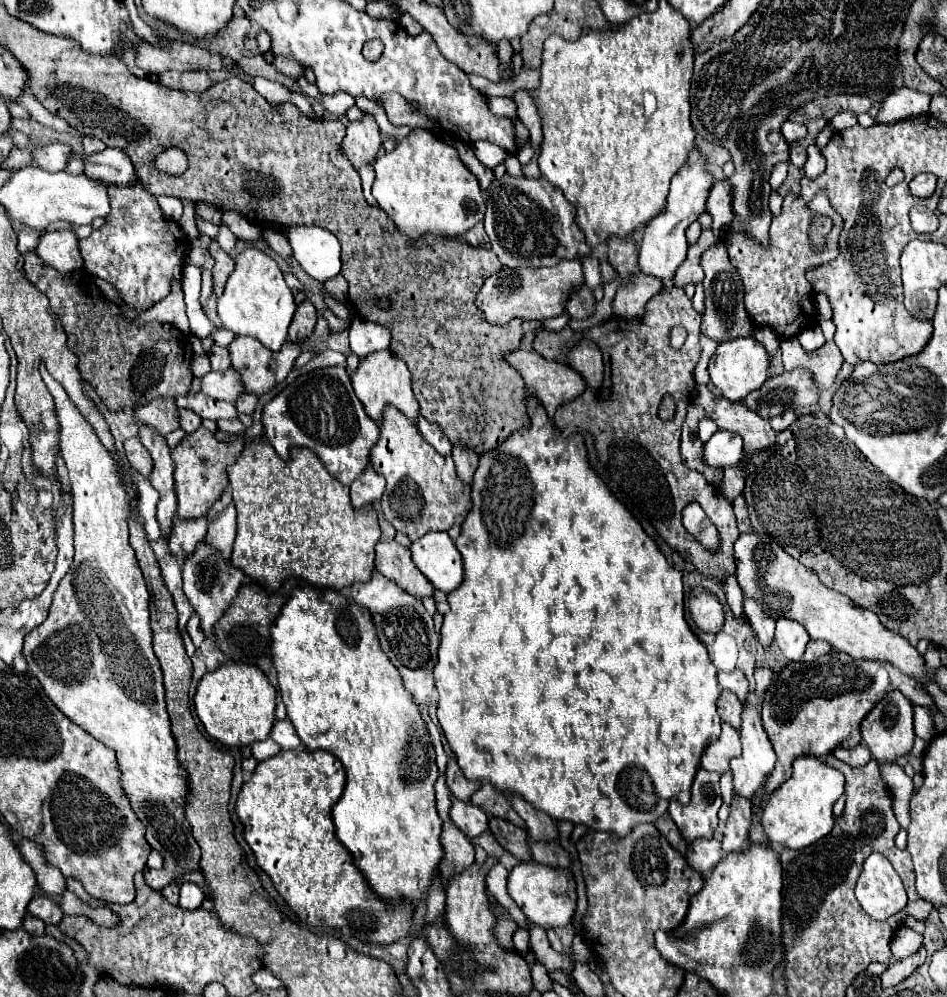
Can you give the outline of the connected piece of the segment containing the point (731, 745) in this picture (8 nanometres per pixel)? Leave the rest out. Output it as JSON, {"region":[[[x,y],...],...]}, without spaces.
{"region":[[[721,723],[721,735],[715,743],[707,745],[707,751],[701,755],[701,767],[709,771],[729,771],[729,759],[741,753],[741,739],[739,733],[729,725]]]}

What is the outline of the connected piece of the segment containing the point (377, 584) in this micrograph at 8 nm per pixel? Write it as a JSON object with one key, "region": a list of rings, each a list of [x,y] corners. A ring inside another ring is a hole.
{"region":[[[373,571],[371,581],[367,581],[367,583],[353,583],[349,595],[351,595],[353,601],[357,601],[359,605],[365,605],[373,613],[379,643],[381,643],[383,651],[387,653],[387,657],[391,659],[391,663],[401,673],[401,679],[403,679],[403,685],[407,687],[407,691],[419,703],[421,713],[423,713],[423,721],[429,729],[429,735],[433,739],[433,747],[435,747],[435,753],[437,753],[437,767],[440,773],[445,774],[447,755],[445,755],[441,739],[439,739],[441,733],[439,733],[439,727],[429,719],[427,709],[423,705],[425,697],[435,687],[433,685],[433,667],[437,663],[437,647],[439,647],[439,633],[435,633],[435,629],[433,629],[431,615],[425,611],[423,603],[417,597],[407,595],[407,591],[403,591],[399,585],[391,583],[379,571]]]}

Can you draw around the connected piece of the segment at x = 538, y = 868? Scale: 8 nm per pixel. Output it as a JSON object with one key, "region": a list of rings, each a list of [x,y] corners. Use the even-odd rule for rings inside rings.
{"region":[[[519,863],[509,873],[509,895],[515,899],[515,903],[523,909],[523,913],[529,917],[533,925],[539,927],[565,927],[571,923],[571,917],[575,913],[575,903],[567,895],[569,879],[561,867],[543,867],[541,863]]]}

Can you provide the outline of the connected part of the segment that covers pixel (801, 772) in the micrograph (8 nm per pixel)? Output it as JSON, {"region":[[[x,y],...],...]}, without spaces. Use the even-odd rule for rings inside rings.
{"region":[[[813,755],[795,759],[791,779],[785,781],[771,795],[769,803],[763,807],[761,823],[771,843],[783,845],[789,849],[801,849],[825,837],[833,829],[833,823],[835,823],[833,805],[843,795],[843,785],[845,785],[845,779],[841,771],[829,767],[825,761]]]}

